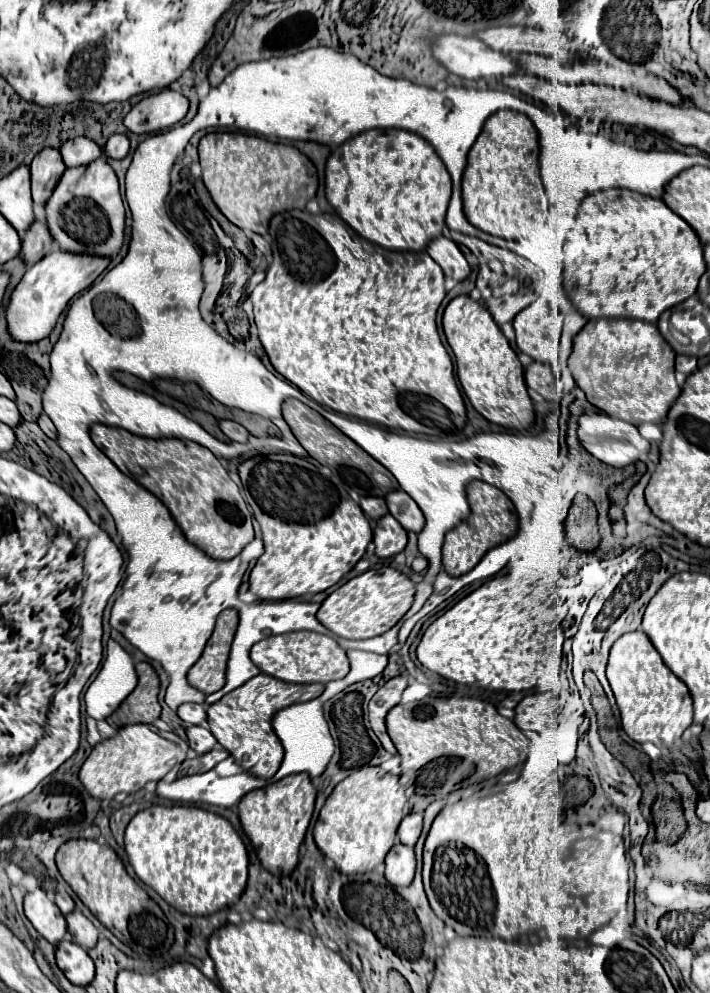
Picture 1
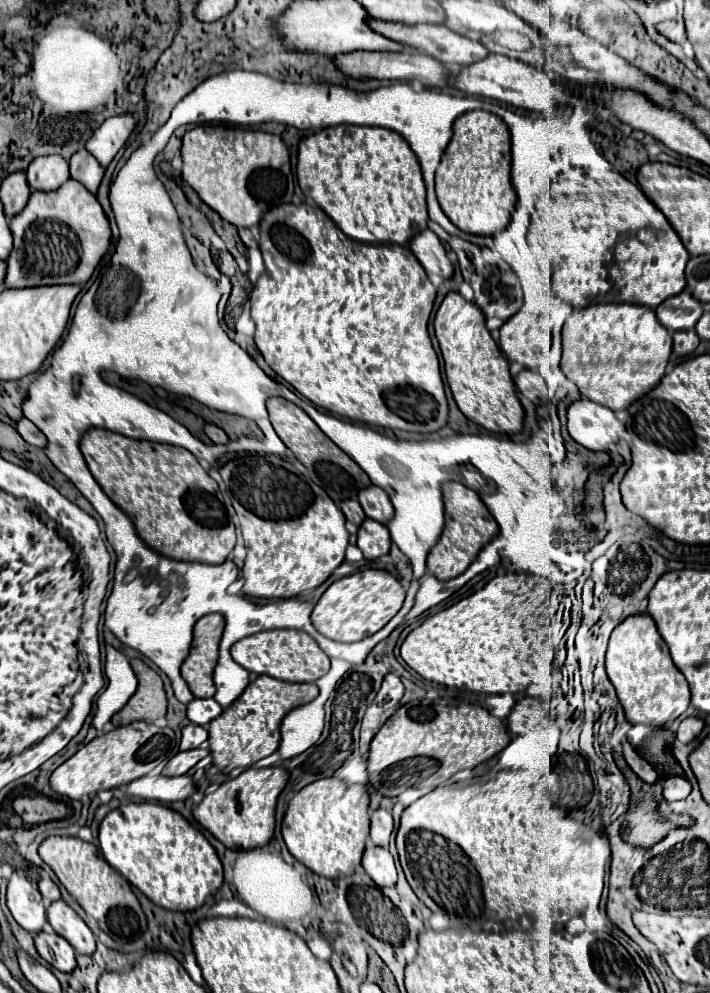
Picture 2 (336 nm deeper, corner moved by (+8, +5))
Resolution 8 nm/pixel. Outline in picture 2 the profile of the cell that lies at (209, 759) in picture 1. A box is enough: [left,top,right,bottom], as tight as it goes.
[163,749,209,777]

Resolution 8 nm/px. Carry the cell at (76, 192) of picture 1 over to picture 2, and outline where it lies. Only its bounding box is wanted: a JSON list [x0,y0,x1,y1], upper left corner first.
[3,179,111,289]

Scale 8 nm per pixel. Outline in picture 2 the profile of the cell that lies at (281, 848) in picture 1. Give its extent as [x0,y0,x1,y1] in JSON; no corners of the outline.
[193,767,289,849]

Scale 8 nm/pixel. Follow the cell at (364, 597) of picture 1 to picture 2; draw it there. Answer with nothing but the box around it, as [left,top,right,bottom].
[311,569,405,643]

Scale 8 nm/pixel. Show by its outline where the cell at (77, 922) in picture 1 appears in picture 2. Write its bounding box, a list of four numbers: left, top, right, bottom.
[47,899,95,955]

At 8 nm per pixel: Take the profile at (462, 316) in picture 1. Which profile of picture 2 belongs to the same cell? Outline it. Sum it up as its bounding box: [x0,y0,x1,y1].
[435,293,523,433]

